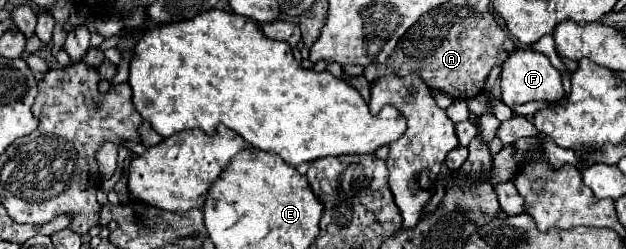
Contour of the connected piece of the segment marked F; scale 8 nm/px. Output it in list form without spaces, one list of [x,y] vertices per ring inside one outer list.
[[[516,50],[508,56],[508,60],[502,64],[502,100],[506,106],[514,104],[526,104],[526,102],[558,102],[564,98],[562,88],[562,76],[560,72],[550,64],[550,60],[534,50]]]

